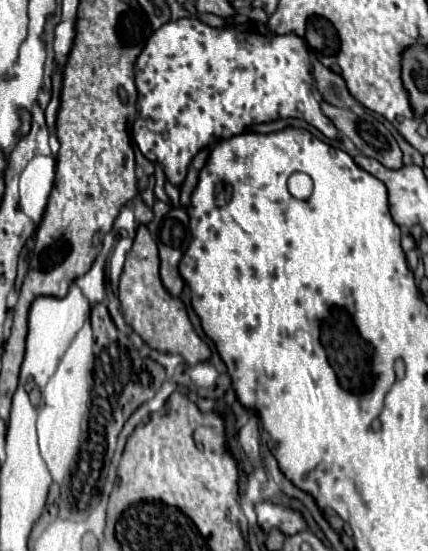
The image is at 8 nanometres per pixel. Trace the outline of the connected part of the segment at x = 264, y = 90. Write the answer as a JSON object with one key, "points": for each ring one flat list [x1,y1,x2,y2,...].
{"points":[[196,17,168,21,148,39,136,61,134,73,140,115,132,127,132,137,146,159,162,163,172,185,184,181,186,167,200,149,240,135,244,129,258,123,296,117,314,125,328,139,338,139,334,123,322,113,320,103,312,95,312,67,306,43,298,35,276,35,256,21,220,29,208,27]]}

